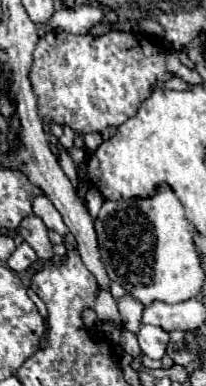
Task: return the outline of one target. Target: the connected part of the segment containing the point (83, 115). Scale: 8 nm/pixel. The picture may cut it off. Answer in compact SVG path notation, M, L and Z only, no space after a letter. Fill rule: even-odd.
M47 29L33 53L29 81L37 97L37 109L43 125L51 121L69 125L75 133L101 133L105 127L119 127L137 113L137 107L153 93L159 81L173 79L165 65L165 45L155 39L139 37L127 31L109 31L103 35L73 35Z

